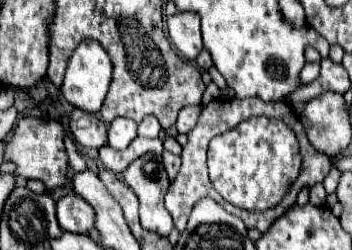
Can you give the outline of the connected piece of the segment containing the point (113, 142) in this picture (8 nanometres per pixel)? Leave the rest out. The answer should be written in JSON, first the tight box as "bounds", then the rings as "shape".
{"bounds":[109,118,137,150],"shape":[[[115,118],[109,124],[109,146],[115,150],[123,150],[137,136],[137,124],[129,118]]]}

